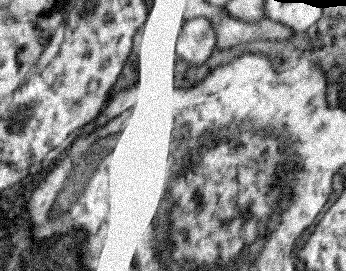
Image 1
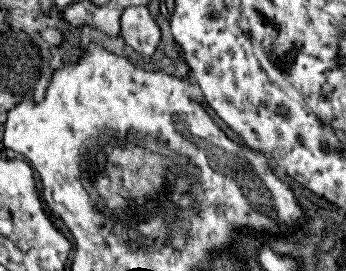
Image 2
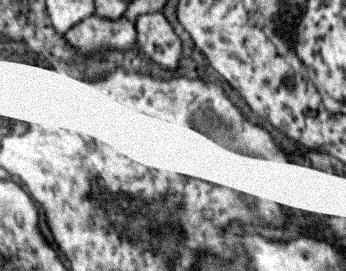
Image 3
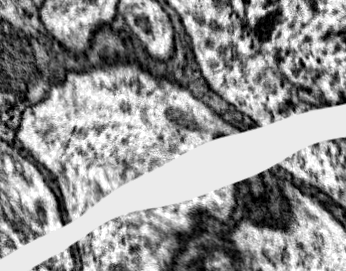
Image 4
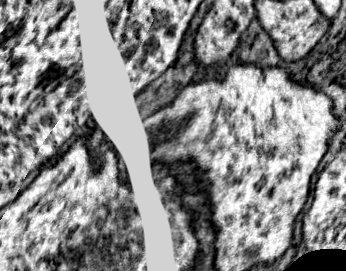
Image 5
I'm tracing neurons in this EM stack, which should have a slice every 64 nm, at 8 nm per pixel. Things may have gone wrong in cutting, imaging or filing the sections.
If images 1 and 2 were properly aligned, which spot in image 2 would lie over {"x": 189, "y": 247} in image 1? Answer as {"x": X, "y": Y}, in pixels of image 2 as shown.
{"x": 174, "y": 234}

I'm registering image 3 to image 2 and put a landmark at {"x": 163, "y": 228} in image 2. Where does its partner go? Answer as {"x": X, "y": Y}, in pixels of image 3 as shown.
{"x": 177, "y": 265}

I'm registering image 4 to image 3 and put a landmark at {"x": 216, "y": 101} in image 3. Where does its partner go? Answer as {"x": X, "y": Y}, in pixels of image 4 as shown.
{"x": 192, "y": 102}

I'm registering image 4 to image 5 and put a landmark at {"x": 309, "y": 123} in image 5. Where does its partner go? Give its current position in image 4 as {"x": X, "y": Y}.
{"x": 56, "y": 131}

